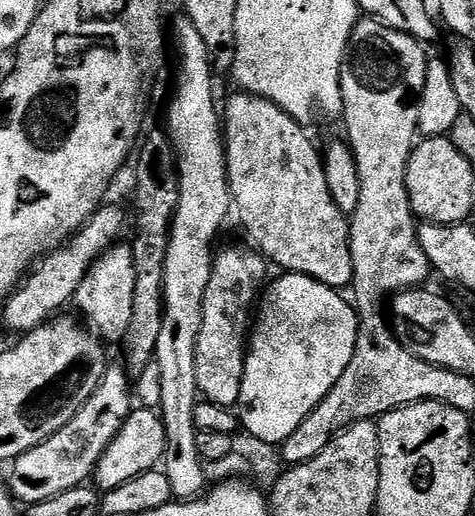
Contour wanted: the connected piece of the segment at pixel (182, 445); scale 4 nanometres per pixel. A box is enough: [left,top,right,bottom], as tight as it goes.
[153,16,231,500]

